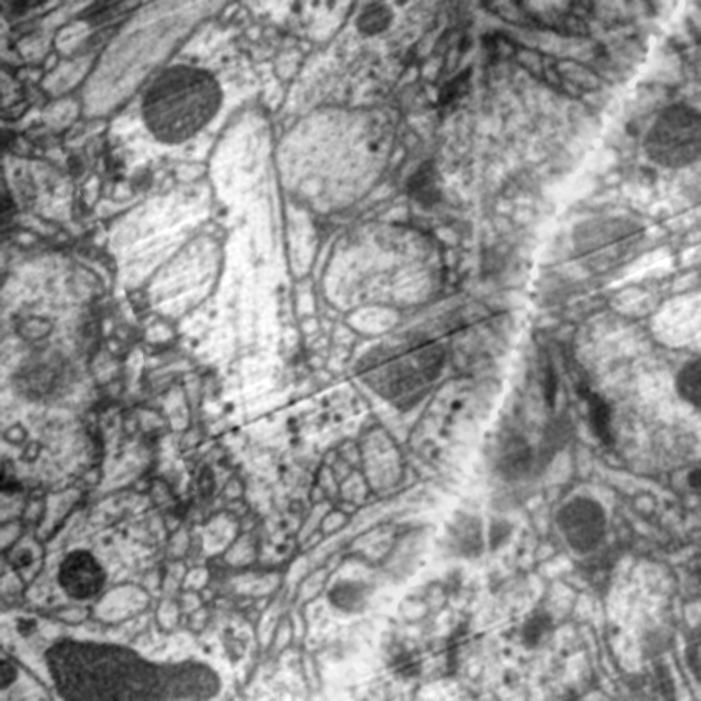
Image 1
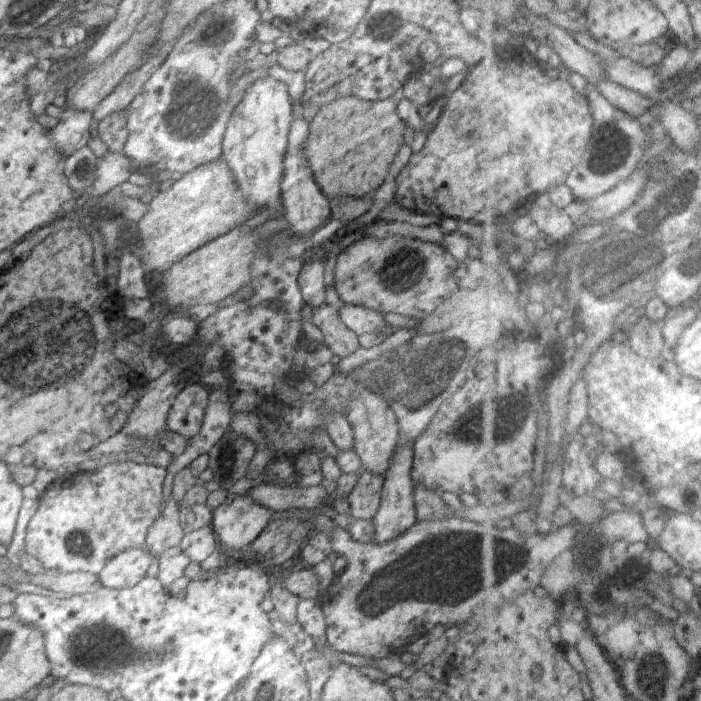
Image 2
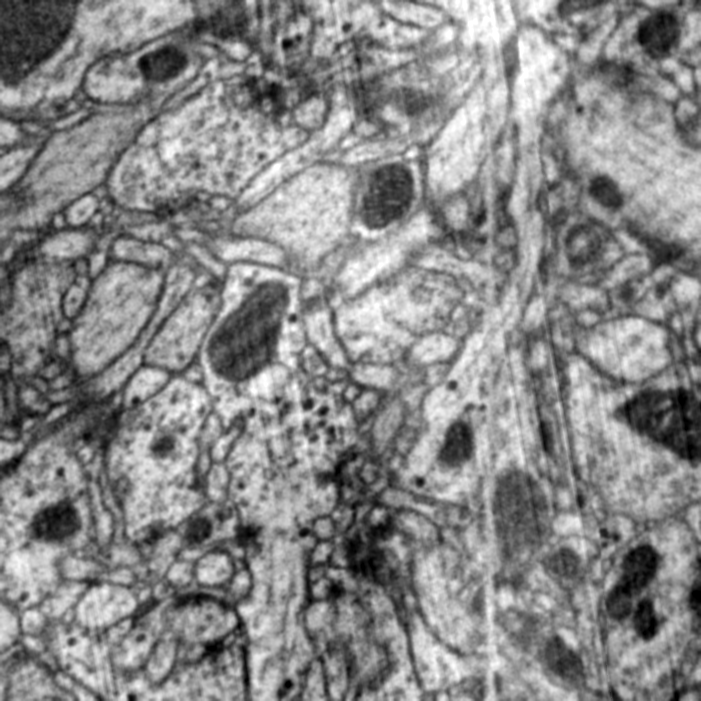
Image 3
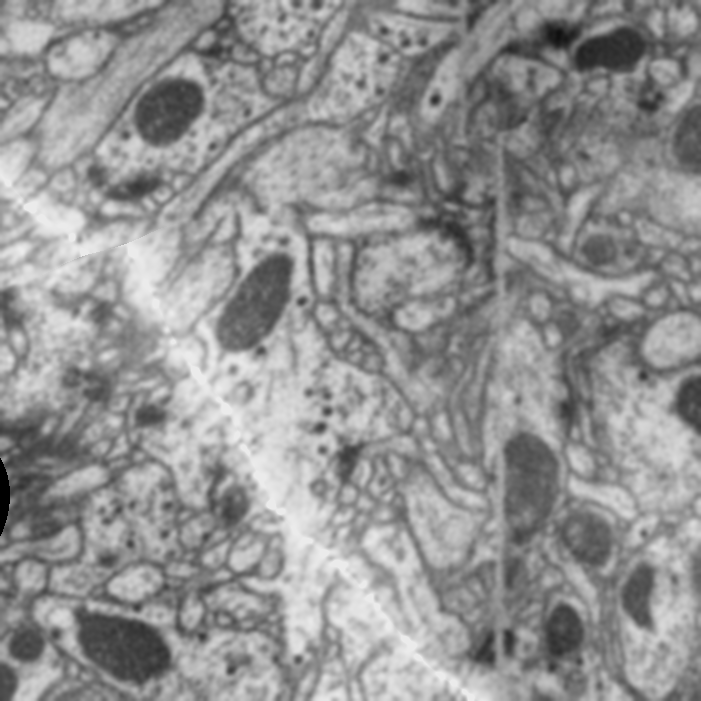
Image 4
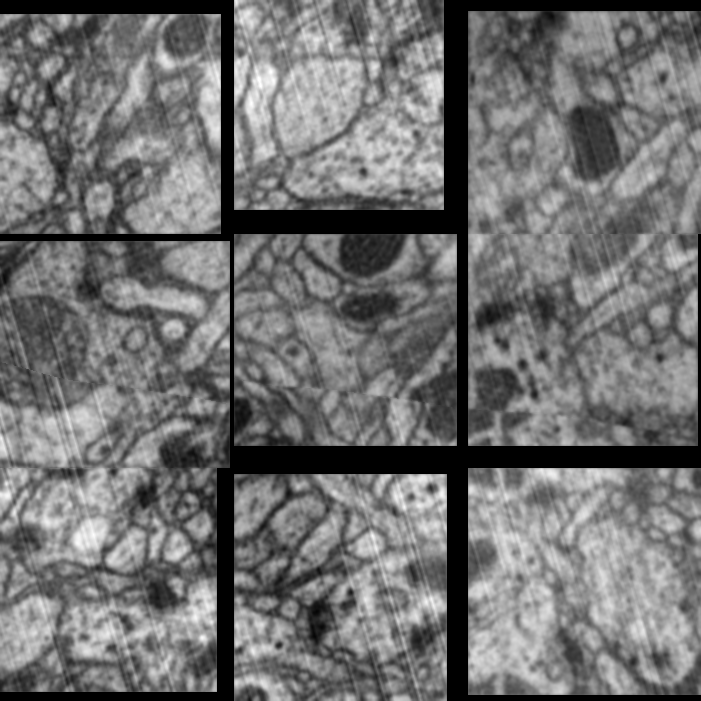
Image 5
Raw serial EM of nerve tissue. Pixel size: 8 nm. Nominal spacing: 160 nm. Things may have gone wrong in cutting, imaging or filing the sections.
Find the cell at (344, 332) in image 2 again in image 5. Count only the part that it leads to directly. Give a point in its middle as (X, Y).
(286, 281)

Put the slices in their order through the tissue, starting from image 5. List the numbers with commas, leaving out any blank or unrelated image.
5, 2, 1, 4, 3

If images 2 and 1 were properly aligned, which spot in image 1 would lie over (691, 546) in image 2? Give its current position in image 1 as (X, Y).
(690, 516)

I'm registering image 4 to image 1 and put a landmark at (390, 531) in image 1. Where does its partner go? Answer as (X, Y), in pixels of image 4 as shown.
(413, 522)

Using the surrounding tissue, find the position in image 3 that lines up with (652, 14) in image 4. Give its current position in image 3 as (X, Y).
(675, 0)

